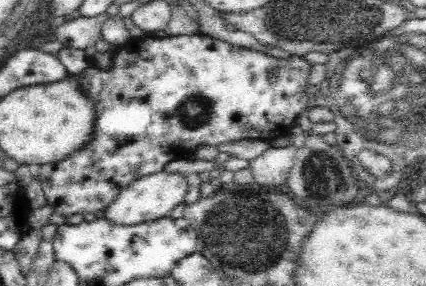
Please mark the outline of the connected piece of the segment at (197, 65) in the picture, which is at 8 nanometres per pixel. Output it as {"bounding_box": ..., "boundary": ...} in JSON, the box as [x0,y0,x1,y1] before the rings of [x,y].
{"bounding_box":[33,32,310,220],"boundary":[[[200,32],[183,35],[168,35],[164,37],[143,34],[139,37],[130,37],[128,42],[119,45],[113,51],[111,64],[108,69],[97,67],[85,67],[77,74],[66,72],[64,78],[76,79],[78,87],[84,95],[94,101],[94,124],[92,124],[92,138],[79,150],[72,152],[65,160],[52,162],[46,165],[38,165],[33,168],[34,176],[40,181],[40,187],[44,191],[47,205],[54,212],[64,216],[68,220],[79,220],[84,215],[96,214],[105,211],[112,201],[126,186],[129,186],[138,178],[158,174],[165,170],[165,166],[172,161],[187,160],[198,152],[202,146],[214,146],[224,142],[235,142],[238,140],[262,140],[271,142],[280,136],[289,136],[290,127],[295,124],[298,114],[308,108],[308,96],[306,95],[306,80],[310,63],[304,57],[293,55],[290,60],[278,59],[272,55],[266,55],[257,51],[247,50],[241,47],[231,46],[230,43],[221,39],[215,39]]]}

